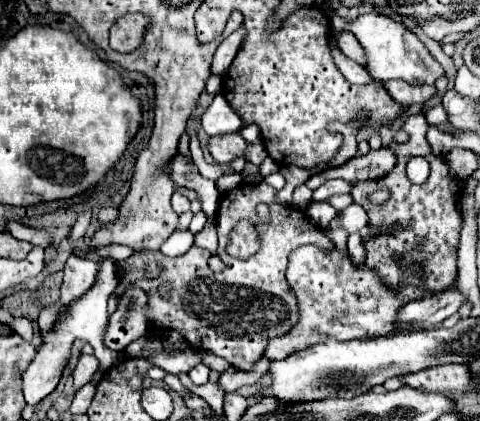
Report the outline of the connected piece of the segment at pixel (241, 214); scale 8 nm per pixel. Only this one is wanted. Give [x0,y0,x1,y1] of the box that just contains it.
[123,180,335,372]

